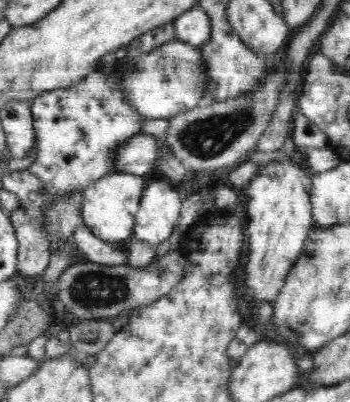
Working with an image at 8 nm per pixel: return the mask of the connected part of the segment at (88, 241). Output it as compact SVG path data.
M81 221L77 232L73 234L73 241L77 252L91 262L109 266L127 265L127 250L113 249L112 242L95 236Z

